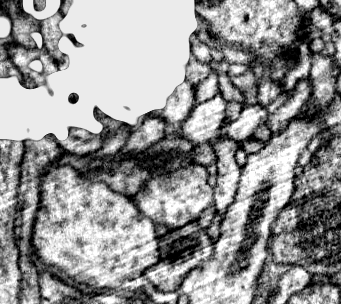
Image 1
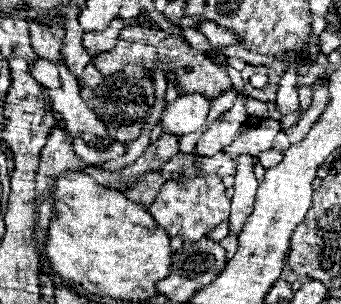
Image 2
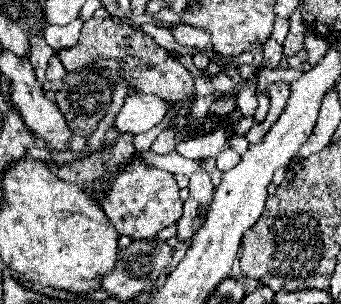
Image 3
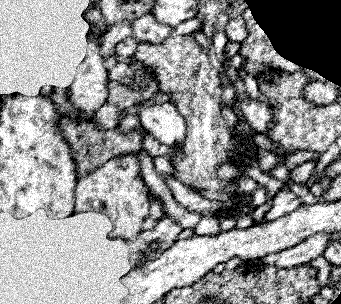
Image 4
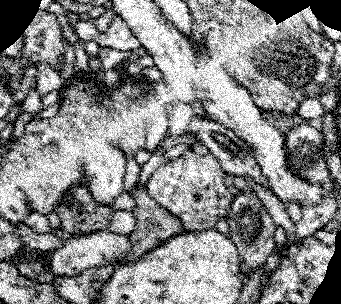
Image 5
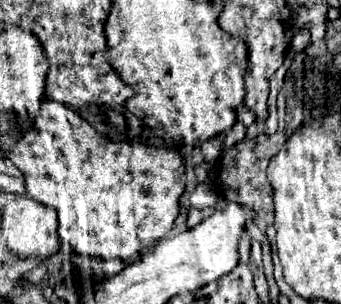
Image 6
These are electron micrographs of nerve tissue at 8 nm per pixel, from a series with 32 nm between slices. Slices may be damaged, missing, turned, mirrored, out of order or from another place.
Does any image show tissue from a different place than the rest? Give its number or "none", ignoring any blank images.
6

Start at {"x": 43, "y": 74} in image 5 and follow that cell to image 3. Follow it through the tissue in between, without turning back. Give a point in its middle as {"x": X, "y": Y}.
{"x": 184, "y": 36}

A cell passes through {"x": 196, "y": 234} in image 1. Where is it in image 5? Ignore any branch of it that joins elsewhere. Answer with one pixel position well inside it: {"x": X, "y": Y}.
{"x": 252, "y": 227}

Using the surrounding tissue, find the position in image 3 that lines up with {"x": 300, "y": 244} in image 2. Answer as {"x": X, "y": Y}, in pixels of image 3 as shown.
{"x": 251, "y": 247}

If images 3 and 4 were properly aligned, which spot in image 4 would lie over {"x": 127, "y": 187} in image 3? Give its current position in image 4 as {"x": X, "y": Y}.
{"x": 110, "y": 176}

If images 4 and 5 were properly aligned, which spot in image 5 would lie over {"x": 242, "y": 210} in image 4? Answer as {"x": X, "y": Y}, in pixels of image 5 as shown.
{"x": 140, "y": 79}

